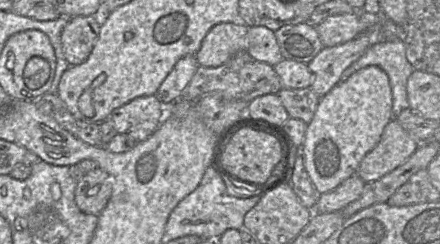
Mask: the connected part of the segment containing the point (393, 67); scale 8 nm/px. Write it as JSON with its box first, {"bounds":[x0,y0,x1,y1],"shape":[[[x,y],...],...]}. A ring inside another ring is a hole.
{"bounds":[340,39,415,117],"shape":[[[391,39],[370,46],[343,71],[340,80],[346,80],[354,72],[369,65],[377,65],[387,73],[392,91],[392,114],[397,117],[402,110],[409,107],[407,81],[415,70],[406,58],[404,41]]]}

